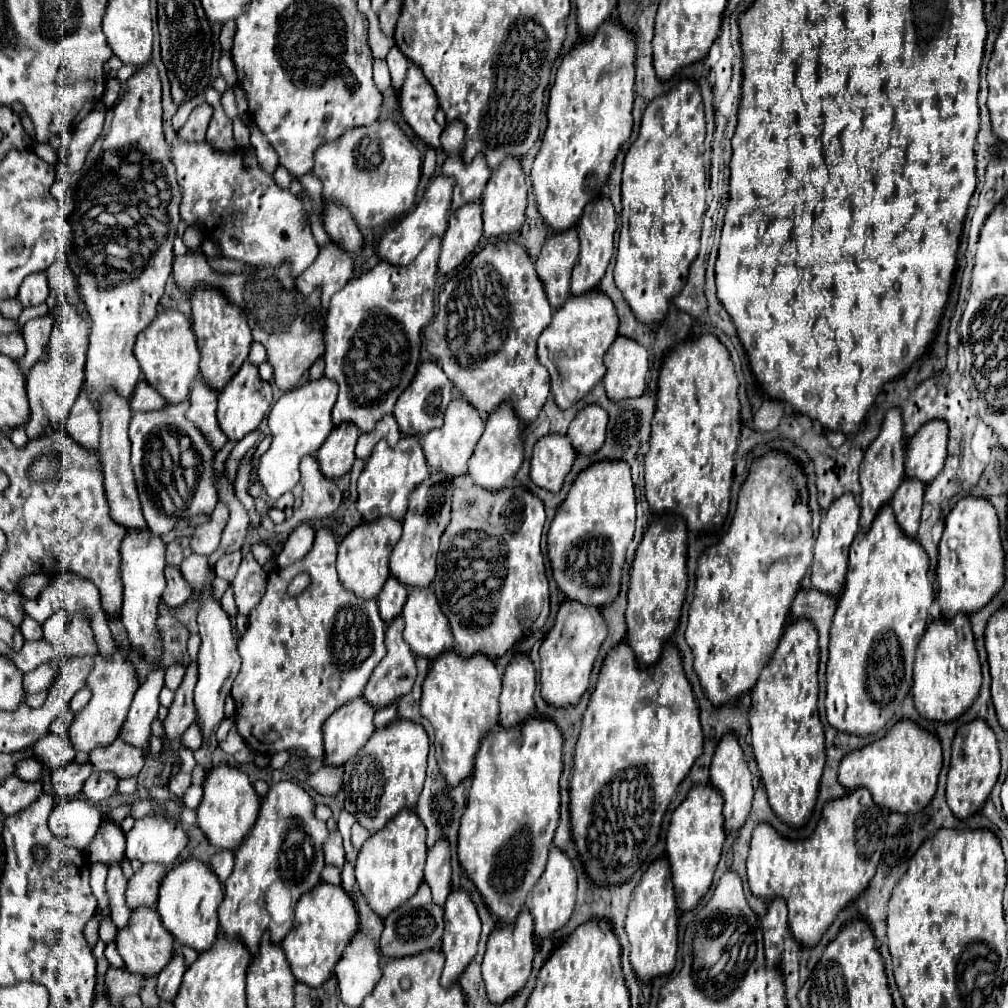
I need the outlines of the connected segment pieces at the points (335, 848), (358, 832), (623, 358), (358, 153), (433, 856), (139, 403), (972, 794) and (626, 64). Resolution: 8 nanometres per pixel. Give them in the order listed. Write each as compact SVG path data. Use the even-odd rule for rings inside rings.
M339 830L329 832L329 836L327 836L327 839L323 844L323 851L326 865L343 868L343 862L345 862L345 850L343 842L341 842L341 834L339 834Z
M357 822L353 824L353 828L351 828L351 844L353 844L357 850L363 846L363 842L365 842L369 836L371 836L369 830L365 830L365 828L359 826Z
M615 338L605 354L607 374L603 378L603 386L609 400L619 402L643 394L643 390L647 388L645 378L649 370L647 356L647 350L631 338Z
M391 120L373 122L369 126L349 130L337 142L323 144L315 152L313 174L317 174L323 182L323 198L339 200L343 206L347 206L359 228L383 228L391 220L407 214L413 208L421 180L421 154L397 124L393 124Z
M439 840L429 850L425 864L425 882L433 890L433 902L445 906L445 900L451 892L451 852L447 840Z
M141 380L137 384L137 392L131 398L131 410L139 412L139 410L153 410L153 408L161 408L165 404L169 404L161 394L157 394L145 380Z
M973 720L959 728L959 736L953 740L953 754L947 778L947 804L955 818L965 820L979 812L987 802L997 778L999 778L999 746L993 730L983 720Z
M605 22L593 36L593 40L575 44L575 48L563 58L555 76L555 84L551 88L547 110L549 124L541 142L541 150L531 168L531 182L537 198L537 210L545 220L545 224L551 226L555 232L577 226L585 204L599 196L621 144L629 140L633 128L631 118L631 106L635 94L633 80L635 80L635 36L631 36L623 26L617 26L613 22Z

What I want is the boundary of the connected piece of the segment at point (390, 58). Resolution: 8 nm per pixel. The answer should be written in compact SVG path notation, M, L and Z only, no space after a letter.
M393 46L391 52L387 54L387 66L389 66L389 72L391 72L395 96L397 96L397 100L399 100L399 86L403 86L403 78L407 76L409 60L401 54L401 50L399 50L397 46Z

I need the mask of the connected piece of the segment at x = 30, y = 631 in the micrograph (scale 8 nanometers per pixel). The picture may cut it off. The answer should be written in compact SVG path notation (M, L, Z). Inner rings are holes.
M25 616L21 628L23 628L25 640L41 640L43 638L43 630L41 630L39 622L35 622L31 616Z

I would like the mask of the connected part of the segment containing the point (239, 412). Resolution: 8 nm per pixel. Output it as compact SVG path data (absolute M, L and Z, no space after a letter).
M245 362L231 382L217 394L217 422L229 442L239 442L247 434L255 432L271 408L271 384L259 378L257 366Z

